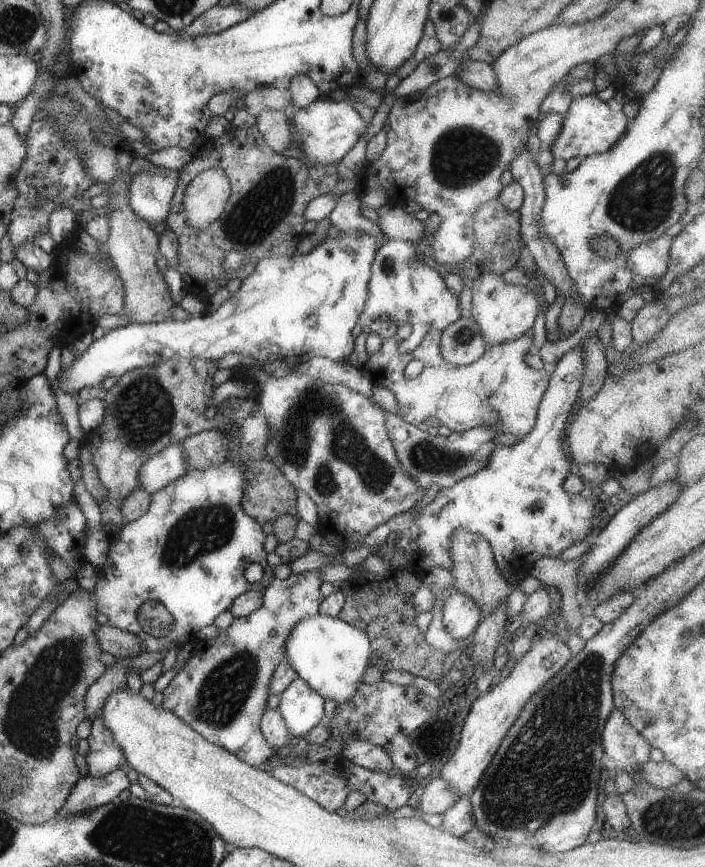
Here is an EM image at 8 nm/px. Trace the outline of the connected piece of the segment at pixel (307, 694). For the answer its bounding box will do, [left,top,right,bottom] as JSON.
[277,677,324,741]

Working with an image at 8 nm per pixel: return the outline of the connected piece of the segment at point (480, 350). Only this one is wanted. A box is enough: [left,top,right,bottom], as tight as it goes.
[440,316,486,367]

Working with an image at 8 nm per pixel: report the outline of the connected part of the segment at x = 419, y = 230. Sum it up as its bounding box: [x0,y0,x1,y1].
[377,203,425,245]

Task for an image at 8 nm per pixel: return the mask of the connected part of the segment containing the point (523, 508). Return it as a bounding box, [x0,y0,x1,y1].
[358,344,595,579]

